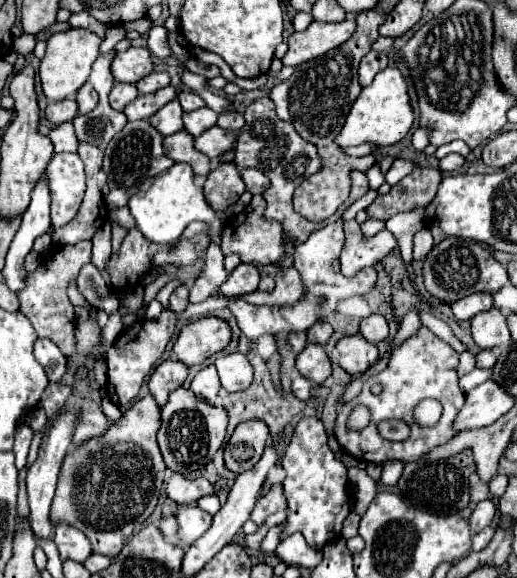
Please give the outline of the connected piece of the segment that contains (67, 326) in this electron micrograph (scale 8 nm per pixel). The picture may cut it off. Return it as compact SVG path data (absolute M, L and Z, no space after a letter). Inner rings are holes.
M80 241L76 245L60 245L48 257L44 257L34 273L28 273L24 289L18 291L20 313L24 313L34 325L38 337L48 337L54 341L66 359L76 357L76 323L74 323L74 307L66 295L68 285L78 277L82 265L92 259L92 241Z

